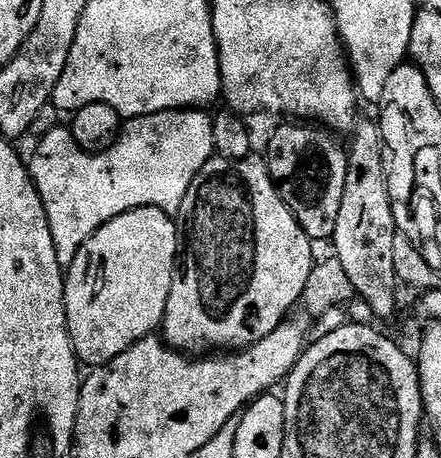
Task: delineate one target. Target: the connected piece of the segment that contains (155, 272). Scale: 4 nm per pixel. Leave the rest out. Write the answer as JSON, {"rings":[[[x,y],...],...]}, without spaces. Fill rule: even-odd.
{"rings":[[[141,207],[138,211],[128,211],[124,215],[119,215],[110,220],[106,225],[102,225],[96,230],[84,244],[78,249],[78,253],[73,257],[71,263],[66,267],[66,278],[64,281],[65,311],[68,318],[69,333],[73,339],[73,348],[76,350],[77,360],[81,364],[89,363],[89,368],[95,369],[103,367],[105,363],[114,361],[126,349],[130,349],[140,340],[149,338],[153,334],[152,326],[163,324],[164,310],[170,297],[172,288],[172,277],[178,267],[178,227],[173,216],[167,210],[158,207]]]}

